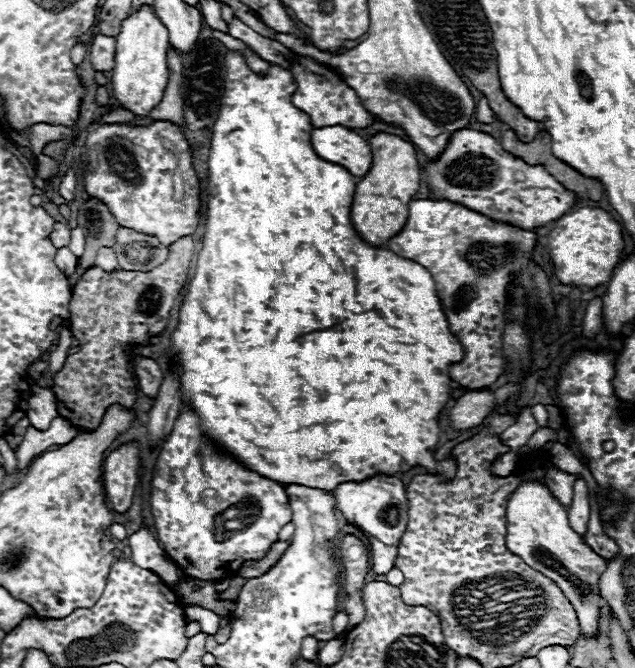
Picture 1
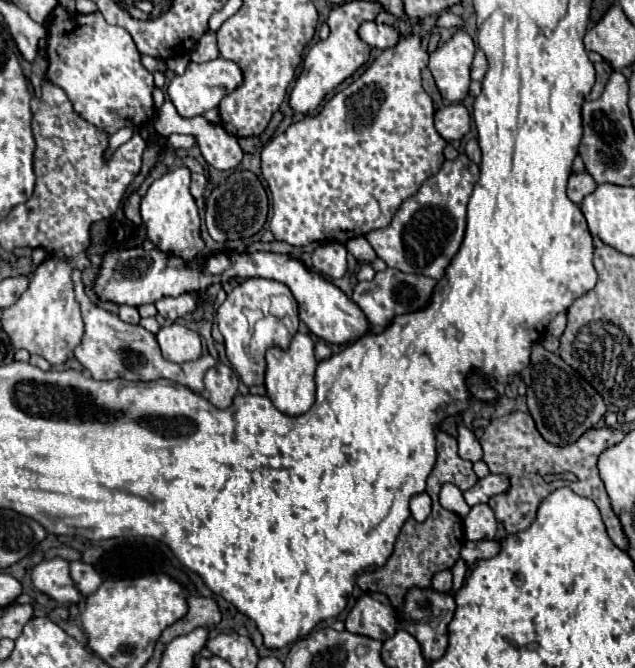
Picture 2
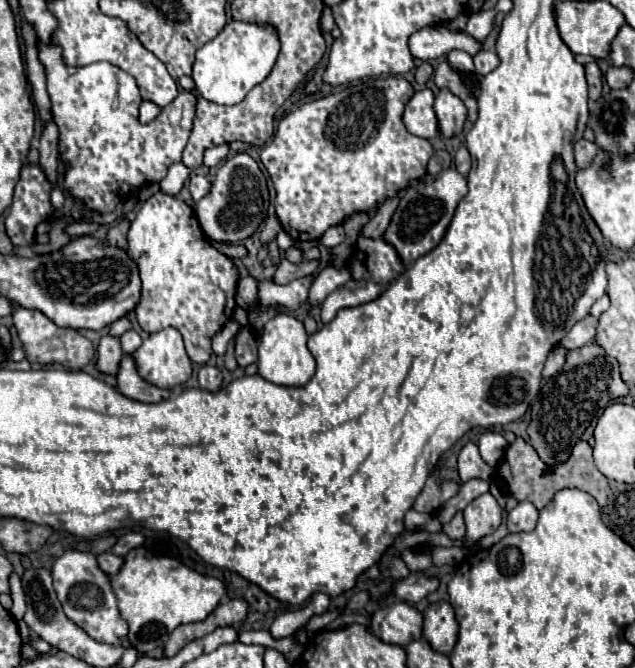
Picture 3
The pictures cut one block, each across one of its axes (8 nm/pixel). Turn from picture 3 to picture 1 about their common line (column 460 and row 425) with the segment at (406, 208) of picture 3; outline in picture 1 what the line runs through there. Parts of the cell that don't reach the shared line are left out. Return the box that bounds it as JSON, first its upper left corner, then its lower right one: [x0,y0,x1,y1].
[150,408,292,582]

